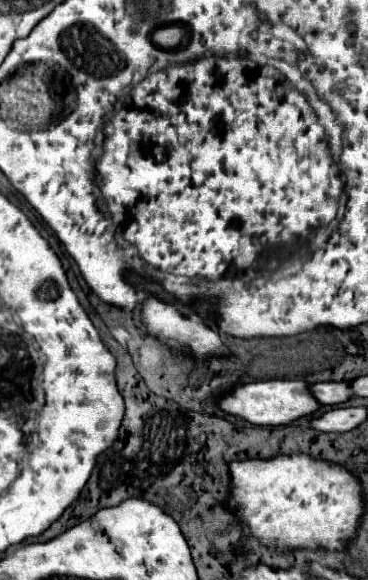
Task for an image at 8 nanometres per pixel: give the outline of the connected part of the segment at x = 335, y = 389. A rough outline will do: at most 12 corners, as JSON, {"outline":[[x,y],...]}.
{"outline":[[316,382],[308,390],[324,406],[352,396],[348,382]]}

